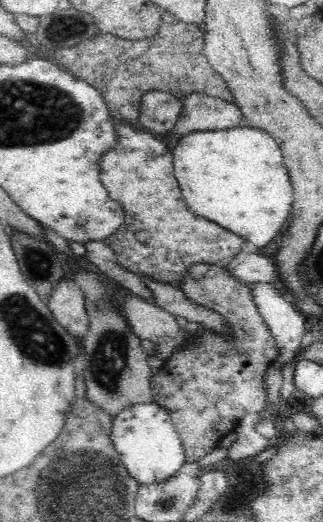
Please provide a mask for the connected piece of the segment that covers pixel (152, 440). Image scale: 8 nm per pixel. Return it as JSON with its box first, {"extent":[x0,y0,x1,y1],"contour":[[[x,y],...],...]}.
{"extent":[110,402,185,485],"contour":[[[157,402],[126,408],[114,418],[110,435],[114,449],[131,478],[140,485],[161,484],[180,473],[185,461],[181,437],[172,418]]]}

